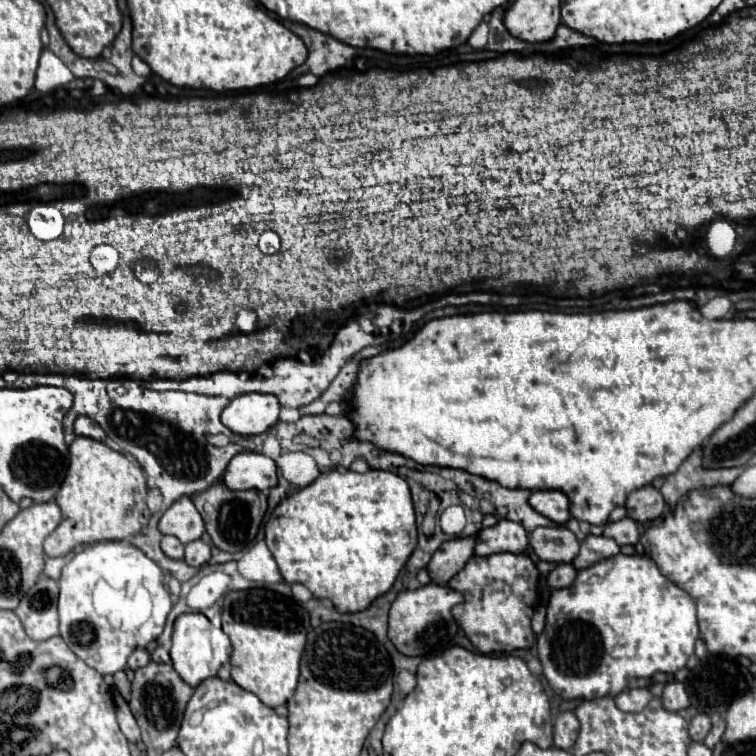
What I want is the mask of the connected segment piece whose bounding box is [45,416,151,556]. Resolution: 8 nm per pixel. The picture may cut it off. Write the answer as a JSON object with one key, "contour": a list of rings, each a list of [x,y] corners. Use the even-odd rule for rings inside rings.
{"contour":[[[81,416],[73,426],[77,438],[69,446],[69,470],[55,498],[63,520],[57,530],[45,538],[47,556],[65,556],[81,544],[131,538],[147,528],[151,516],[147,508],[147,482],[135,460],[103,444],[105,432],[91,418]]]}

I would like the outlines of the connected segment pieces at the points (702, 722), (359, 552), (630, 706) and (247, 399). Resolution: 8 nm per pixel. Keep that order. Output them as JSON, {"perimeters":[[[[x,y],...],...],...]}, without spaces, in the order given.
{"perimeters":[[[[697,714],[697,716],[691,720],[689,736],[691,736],[691,740],[695,740],[695,742],[703,742],[709,730],[711,730],[711,718],[709,718],[707,714]]],[[[333,468],[333,470],[321,472],[321,476],[315,482],[311,482],[309,486],[305,486],[305,488],[297,490],[295,494],[291,494],[289,498],[285,498],[273,510],[273,514],[271,514],[271,518],[269,518],[267,526],[265,526],[265,542],[267,542],[271,554],[273,554],[277,566],[281,570],[281,576],[283,576],[283,580],[287,584],[295,584],[295,582],[305,584],[315,598],[327,598],[327,600],[331,600],[339,612],[361,612],[375,598],[383,596],[393,586],[397,574],[401,572],[401,568],[409,560],[413,548],[417,546],[417,524],[410,488],[401,476],[397,476],[393,472],[385,472],[385,470],[369,470],[365,474],[359,474],[359,472],[353,472],[353,470],[341,470],[339,472],[337,468]]],[[[631,688],[631,690],[623,690],[613,700],[615,700],[617,708],[623,712],[641,712],[649,704],[651,698],[653,696],[647,688]]],[[[241,394],[229,402],[221,422],[235,434],[257,436],[279,422],[281,404],[273,394]]]]}

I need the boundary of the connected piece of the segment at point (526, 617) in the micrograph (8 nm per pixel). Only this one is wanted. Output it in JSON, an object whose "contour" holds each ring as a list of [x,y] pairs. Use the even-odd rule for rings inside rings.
{"contour":[[[491,554],[491,556],[473,556],[463,570],[459,570],[451,580],[449,586],[463,594],[463,602],[453,608],[453,618],[459,624],[459,628],[465,632],[465,636],[471,640],[471,644],[483,652],[483,654],[501,654],[511,650],[527,650],[535,644],[535,634],[531,630],[531,618],[535,612],[537,602],[537,582],[539,582],[539,570],[535,562],[527,554]]]}

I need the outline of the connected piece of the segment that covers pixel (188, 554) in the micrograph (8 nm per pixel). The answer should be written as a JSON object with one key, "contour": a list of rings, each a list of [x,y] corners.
{"contour":[[[193,540],[185,546],[185,562],[189,562],[189,566],[203,566],[207,564],[211,558],[211,548],[203,542],[203,540]]]}

